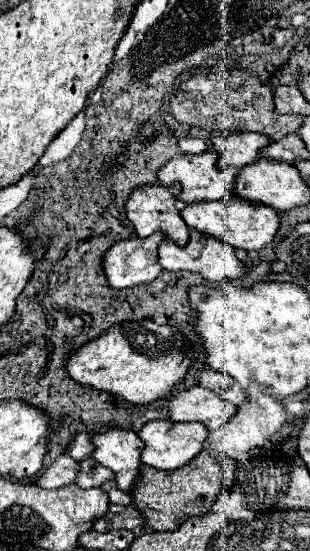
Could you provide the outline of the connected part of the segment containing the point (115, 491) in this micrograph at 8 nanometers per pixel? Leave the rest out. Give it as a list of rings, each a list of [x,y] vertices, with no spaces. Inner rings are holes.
[[[113,480],[107,482],[107,484],[103,484],[103,490],[109,494],[109,500],[113,504],[123,504],[123,506],[133,504],[133,496],[127,494],[127,492],[123,492],[123,490],[119,490],[119,488],[115,488],[115,482]]]

